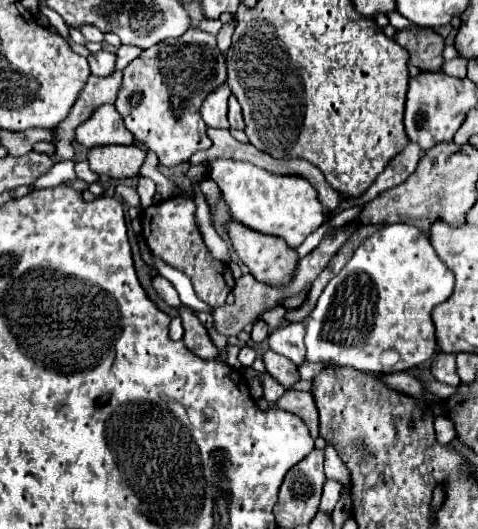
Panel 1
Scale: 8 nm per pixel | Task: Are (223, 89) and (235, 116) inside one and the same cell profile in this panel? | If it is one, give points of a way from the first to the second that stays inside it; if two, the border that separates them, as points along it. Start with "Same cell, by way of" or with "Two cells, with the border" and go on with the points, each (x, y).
Two cells, with the border (229, 129), (227, 109), (230, 96), (233, 95)

